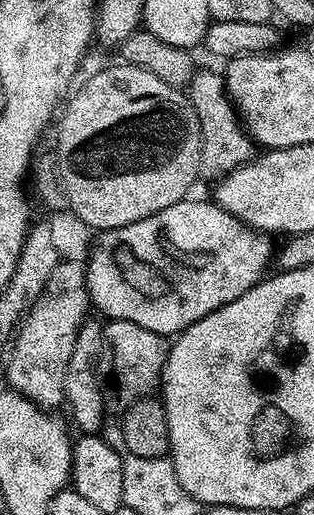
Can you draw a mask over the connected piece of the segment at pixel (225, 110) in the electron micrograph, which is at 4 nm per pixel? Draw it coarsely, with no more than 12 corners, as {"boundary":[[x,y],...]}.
{"boundary":[[195,70],[199,176],[217,181],[256,155],[226,81]]}

